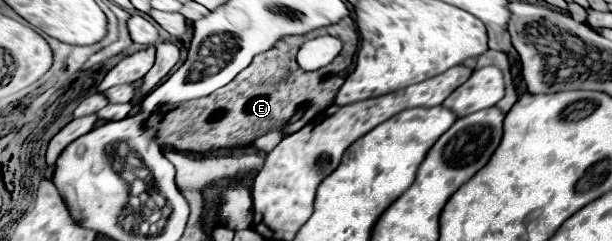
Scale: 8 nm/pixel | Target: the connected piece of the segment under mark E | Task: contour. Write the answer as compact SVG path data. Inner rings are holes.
M345 17L345 23L335 23L329 27L321 27L301 37L285 37L271 51L261 53L253 59L253 63L243 69L229 85L211 93L209 97L185 103L183 119L177 115L167 115L165 121L157 129L159 145L171 145L179 151L193 153L211 153L217 149L243 149L251 145L257 137L279 129L283 135L291 135L299 131L303 125L311 123L321 111L333 105L333 99L339 87L345 83L343 71L353 63L357 51L357 31L351 17ZM319 35L335 35L343 41L341 53L331 61L331 65L319 71L303 71L295 61L295 53L299 45L307 39Z

